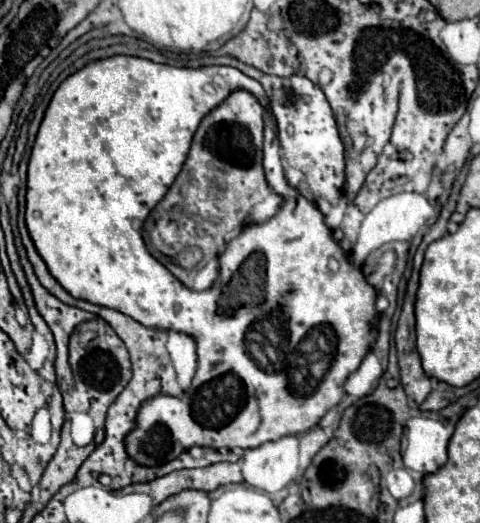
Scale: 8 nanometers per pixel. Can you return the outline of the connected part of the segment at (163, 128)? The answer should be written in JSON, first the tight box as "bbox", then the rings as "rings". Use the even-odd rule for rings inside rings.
{"bbox":[26,55,376,467],"rings":[[[114,55],[108,59],[100,59],[100,61],[92,61],[88,63],[84,69],[80,69],[78,73],[70,75],[54,93],[44,121],[40,125],[40,131],[36,135],[36,143],[32,147],[32,155],[30,155],[30,163],[28,163],[28,193],[26,193],[26,225],[30,231],[30,237],[34,239],[34,245],[38,249],[38,253],[42,255],[42,259],[46,261],[50,273],[58,279],[58,283],[74,297],[96,303],[96,305],[104,305],[110,309],[116,309],[136,321],[140,321],[146,327],[162,327],[162,329],[178,329],[184,331],[188,335],[192,335],[196,339],[198,345],[198,371],[192,379],[192,387],[182,395],[182,397],[172,397],[172,395],[156,395],[152,399],[146,399],[140,405],[140,411],[136,415],[136,427],[124,437],[124,447],[128,451],[128,457],[134,463],[140,463],[142,467],[156,467],[160,463],[168,463],[172,459],[176,459],[180,453],[188,451],[190,447],[198,445],[198,447],[212,447],[212,449],[254,449],[266,441],[278,441],[286,435],[298,435],[308,431],[310,427],[314,427],[326,411],[330,411],[334,405],[340,403],[342,395],[344,395],[344,383],[348,379],[350,373],[354,373],[360,367],[360,361],[364,359],[364,355],[370,351],[370,345],[376,339],[376,333],[372,331],[372,323],[376,319],[376,291],[372,285],[366,283],[366,277],[362,273],[360,267],[354,267],[348,259],[348,255],[342,251],[340,243],[332,237],[332,231],[326,227],[324,223],[324,215],[320,213],[320,209],[316,205],[312,205],[306,197],[300,195],[300,199],[296,199],[296,203],[282,203],[280,211],[270,217],[266,223],[262,225],[252,225],[240,231],[238,237],[234,237],[226,251],[220,255],[220,273],[216,283],[206,289],[206,291],[192,291],[188,287],[184,287],[162,263],[158,263],[146,249],[144,239],[142,239],[142,225],[144,219],[148,217],[148,213],[156,207],[156,203],[168,193],[170,185],[174,183],[176,175],[180,173],[188,151],[190,151],[190,143],[192,137],[200,125],[200,121],[210,113],[210,99],[226,99],[232,91],[244,89],[252,95],[256,95],[256,99],[268,99],[264,95],[264,89],[258,81],[246,77],[242,71],[234,69],[234,67],[200,67],[200,69],[186,69],[186,67],[168,67],[168,65],[158,65],[152,63],[148,59],[140,59],[140,57],[126,57],[126,55]],[[260,251],[266,257],[266,303],[260,307],[260,311],[236,311],[234,317],[224,317],[218,315],[218,297],[224,289],[224,285],[230,281],[232,273],[238,271],[238,267],[252,255]],[[334,257],[340,263],[340,271],[338,273],[330,273],[328,271],[328,259]],[[278,311],[278,321],[268,321],[268,317]],[[282,319],[288,319],[290,323],[280,323]]]}

